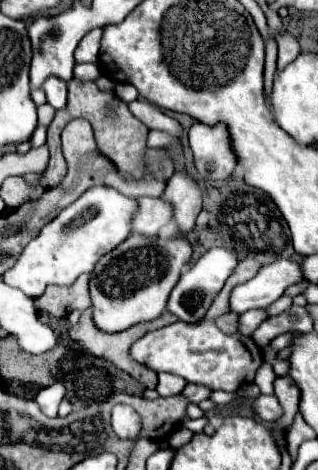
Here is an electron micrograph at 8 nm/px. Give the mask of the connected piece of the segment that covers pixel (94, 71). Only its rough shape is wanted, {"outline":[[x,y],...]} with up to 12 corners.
{"outline":[[76,64],[73,77],[97,80],[101,76],[99,64]]}

